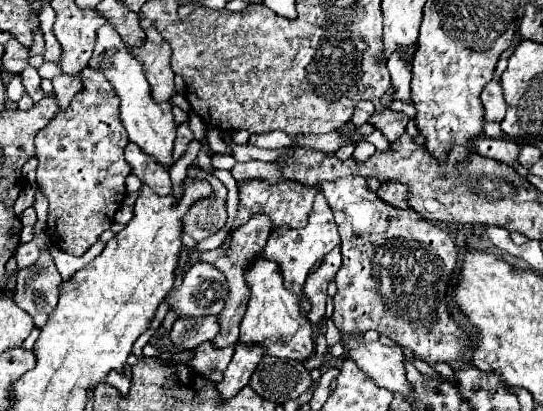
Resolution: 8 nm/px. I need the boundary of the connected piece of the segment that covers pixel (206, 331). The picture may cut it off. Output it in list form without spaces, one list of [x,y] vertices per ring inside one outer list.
[[[201,316],[197,320],[177,320],[171,330],[171,340],[179,350],[195,348],[205,340],[213,340],[219,332],[217,316]]]

